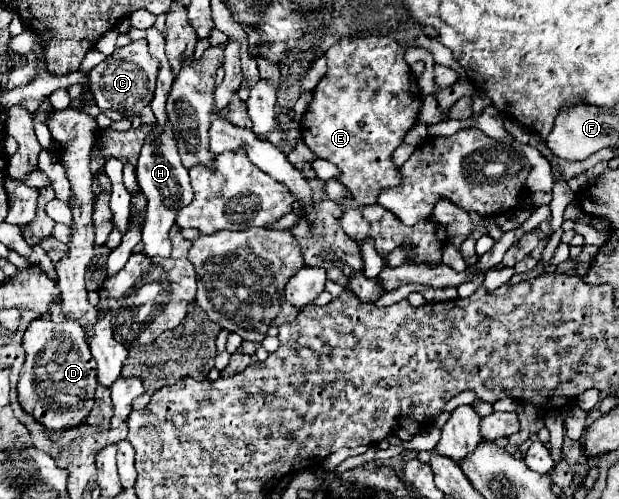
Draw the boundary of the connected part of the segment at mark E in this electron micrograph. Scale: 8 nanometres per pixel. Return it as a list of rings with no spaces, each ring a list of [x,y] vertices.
[[[358,37],[358,39],[338,39],[328,51],[328,73],[314,89],[314,99],[302,119],[302,139],[304,143],[322,159],[334,163],[342,175],[338,177],[358,205],[374,205],[380,189],[394,187],[400,183],[398,167],[392,165],[390,155],[402,143],[408,129],[416,123],[420,111],[420,89],[416,85],[416,75],[404,61],[404,47],[400,47],[390,37]]]

